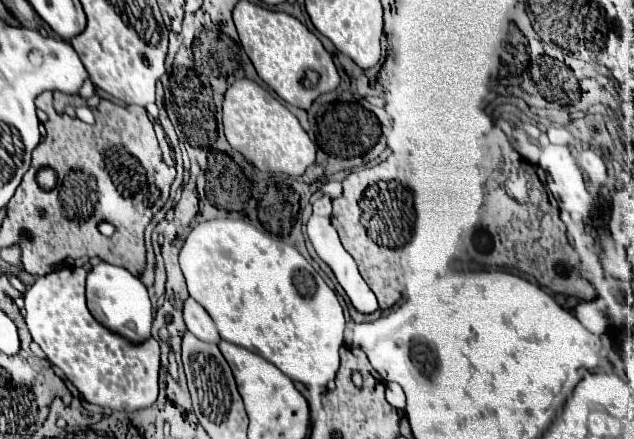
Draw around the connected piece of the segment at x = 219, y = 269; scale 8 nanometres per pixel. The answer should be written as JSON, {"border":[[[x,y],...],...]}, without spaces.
{"border":[[[211,219],[207,223],[199,223],[199,227],[195,227],[189,237],[185,239],[185,245],[179,253],[179,263],[181,263],[181,269],[183,269],[183,275],[187,279],[187,287],[189,287],[189,295],[205,307],[205,311],[211,315],[211,319],[215,321],[217,329],[219,329],[219,335],[221,339],[225,341],[231,341],[239,347],[245,347],[253,353],[259,353],[263,359],[271,361],[275,367],[279,367],[281,371],[285,371],[287,377],[291,377],[293,381],[301,381],[303,385],[307,387],[327,387],[327,383],[331,383],[337,375],[337,369],[339,369],[339,349],[343,345],[343,333],[345,333],[345,327],[347,327],[347,317],[345,317],[345,309],[337,297],[337,293],[323,281],[323,277],[311,267],[311,263],[291,245],[279,241],[279,239],[273,239],[265,233],[261,233],[257,227],[253,227],[251,223],[243,221],[243,219]]]}

